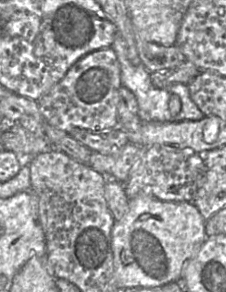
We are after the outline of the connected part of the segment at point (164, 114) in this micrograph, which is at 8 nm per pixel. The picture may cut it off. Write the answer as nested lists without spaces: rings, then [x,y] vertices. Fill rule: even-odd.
[[[118,30],[111,48],[114,50],[121,67],[121,84],[129,89],[136,97],[138,103],[138,115],[141,121],[198,121],[205,116],[190,98],[189,88],[187,84],[174,83],[164,89],[154,87],[150,79],[151,74],[145,68],[145,66],[142,63],[140,65],[133,65],[129,60],[125,40],[121,35],[119,35]],[[173,95],[178,96],[181,102],[181,109],[175,115],[171,114],[168,108],[168,101]]]

